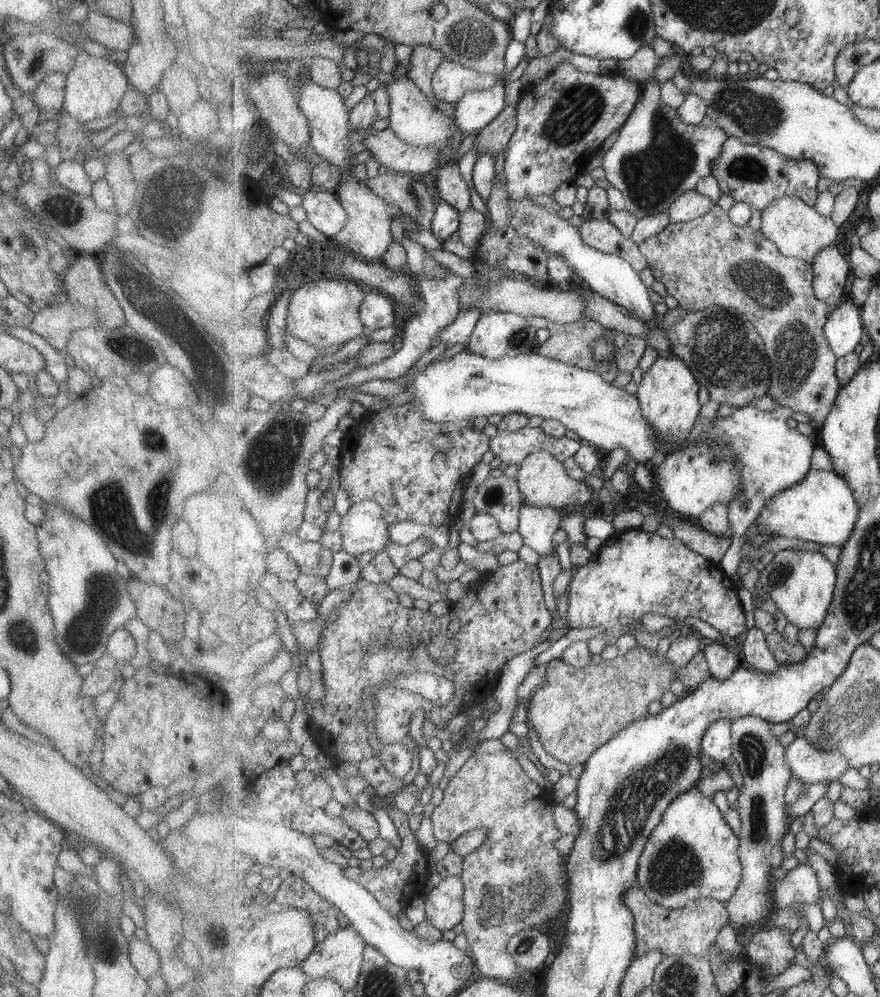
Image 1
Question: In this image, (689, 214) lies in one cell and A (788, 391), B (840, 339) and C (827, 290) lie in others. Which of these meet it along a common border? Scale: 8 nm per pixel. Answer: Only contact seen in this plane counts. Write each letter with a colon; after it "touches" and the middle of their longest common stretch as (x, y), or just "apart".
A: touches (695, 218)
B: apart
C: apart

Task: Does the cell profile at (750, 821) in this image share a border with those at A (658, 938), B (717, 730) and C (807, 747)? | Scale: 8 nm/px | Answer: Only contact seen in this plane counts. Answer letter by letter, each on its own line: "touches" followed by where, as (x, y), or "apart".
A: touches (728, 912)
B: touches (732, 738)
C: touches (788, 762)

